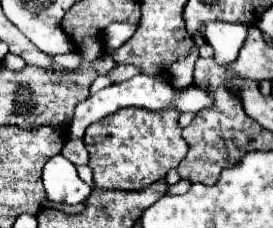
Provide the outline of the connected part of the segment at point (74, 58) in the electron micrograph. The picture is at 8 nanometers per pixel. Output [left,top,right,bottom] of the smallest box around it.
[51,53,79,69]

